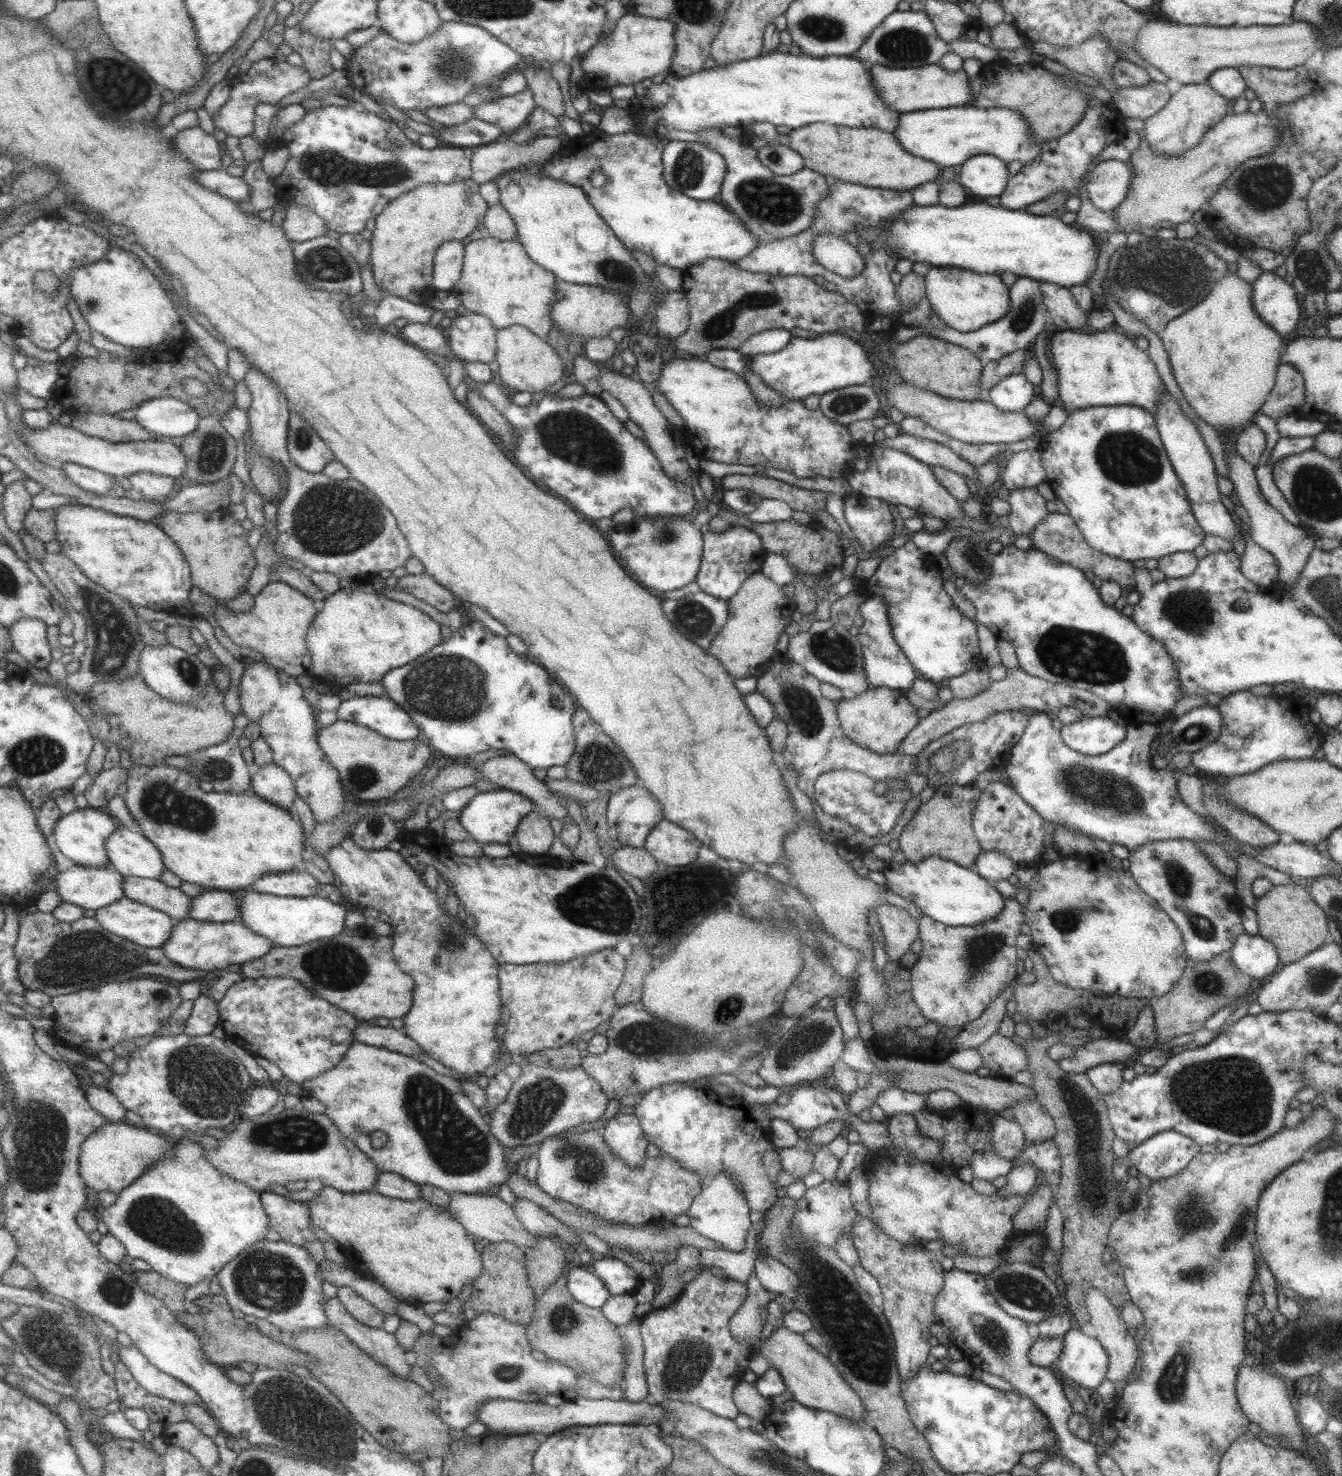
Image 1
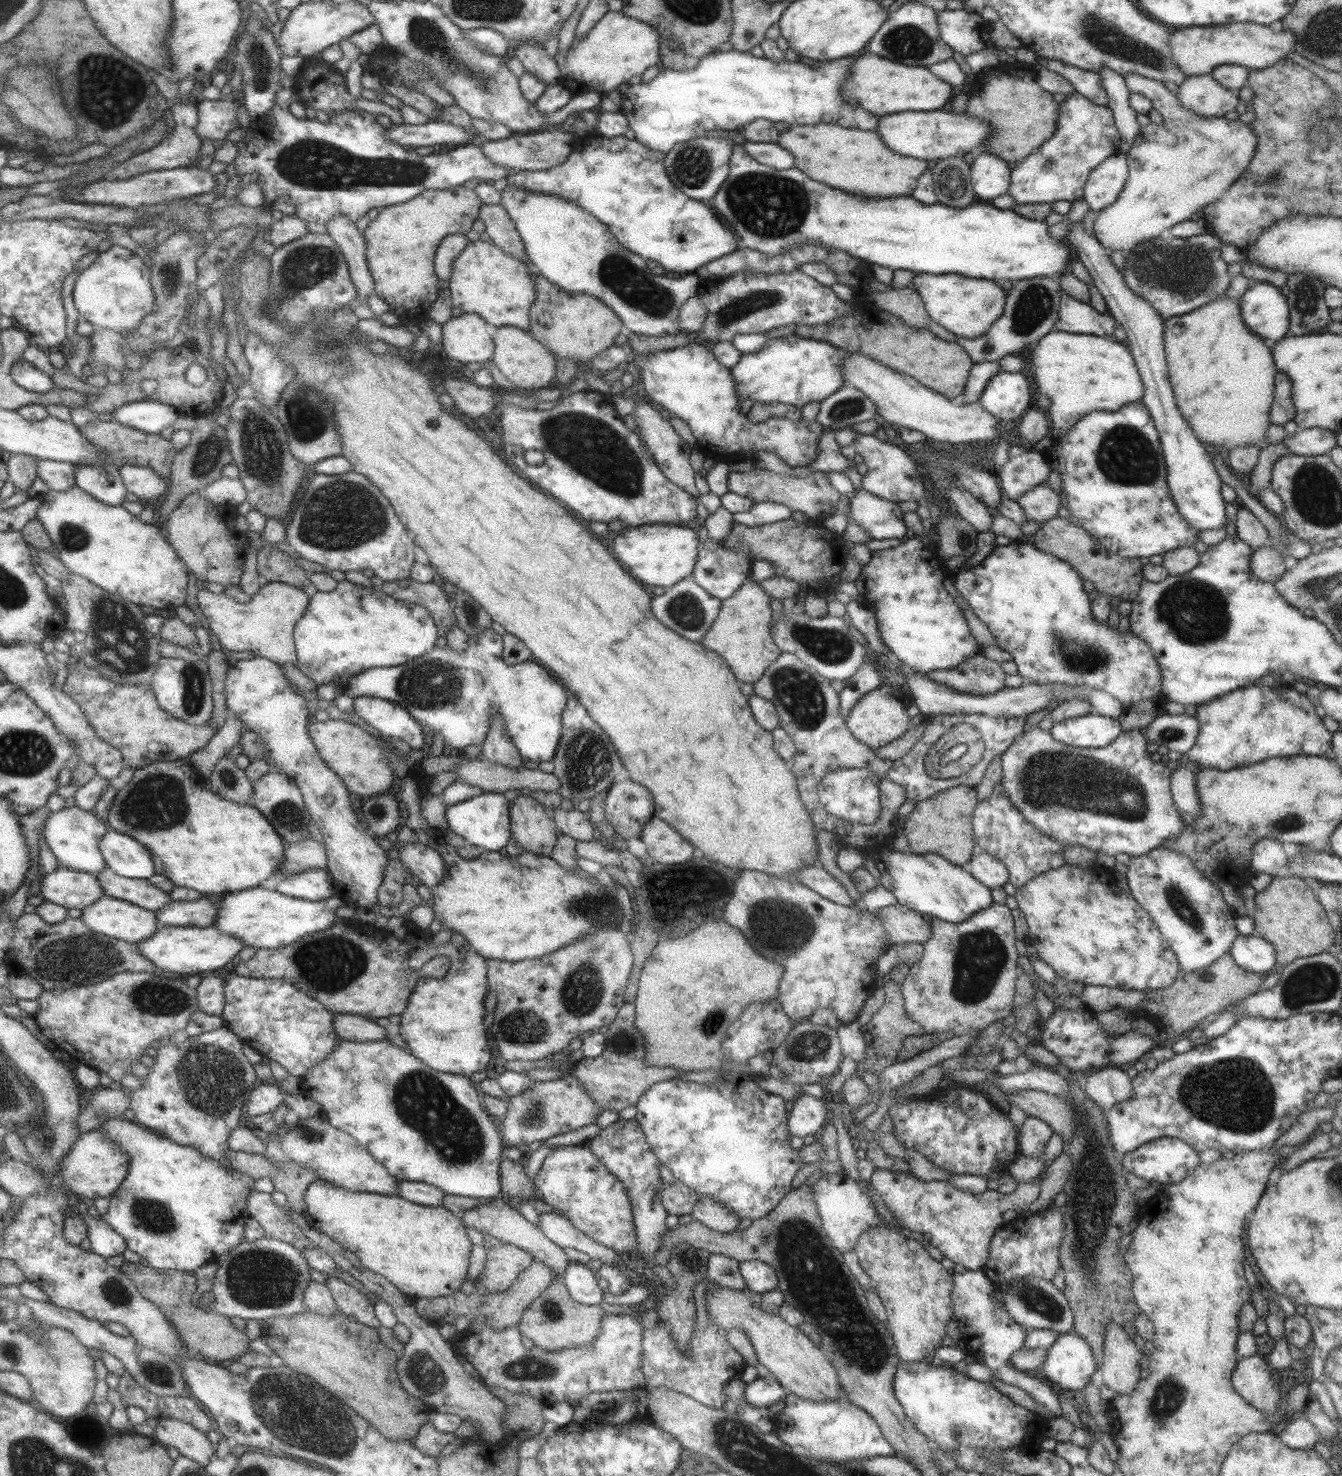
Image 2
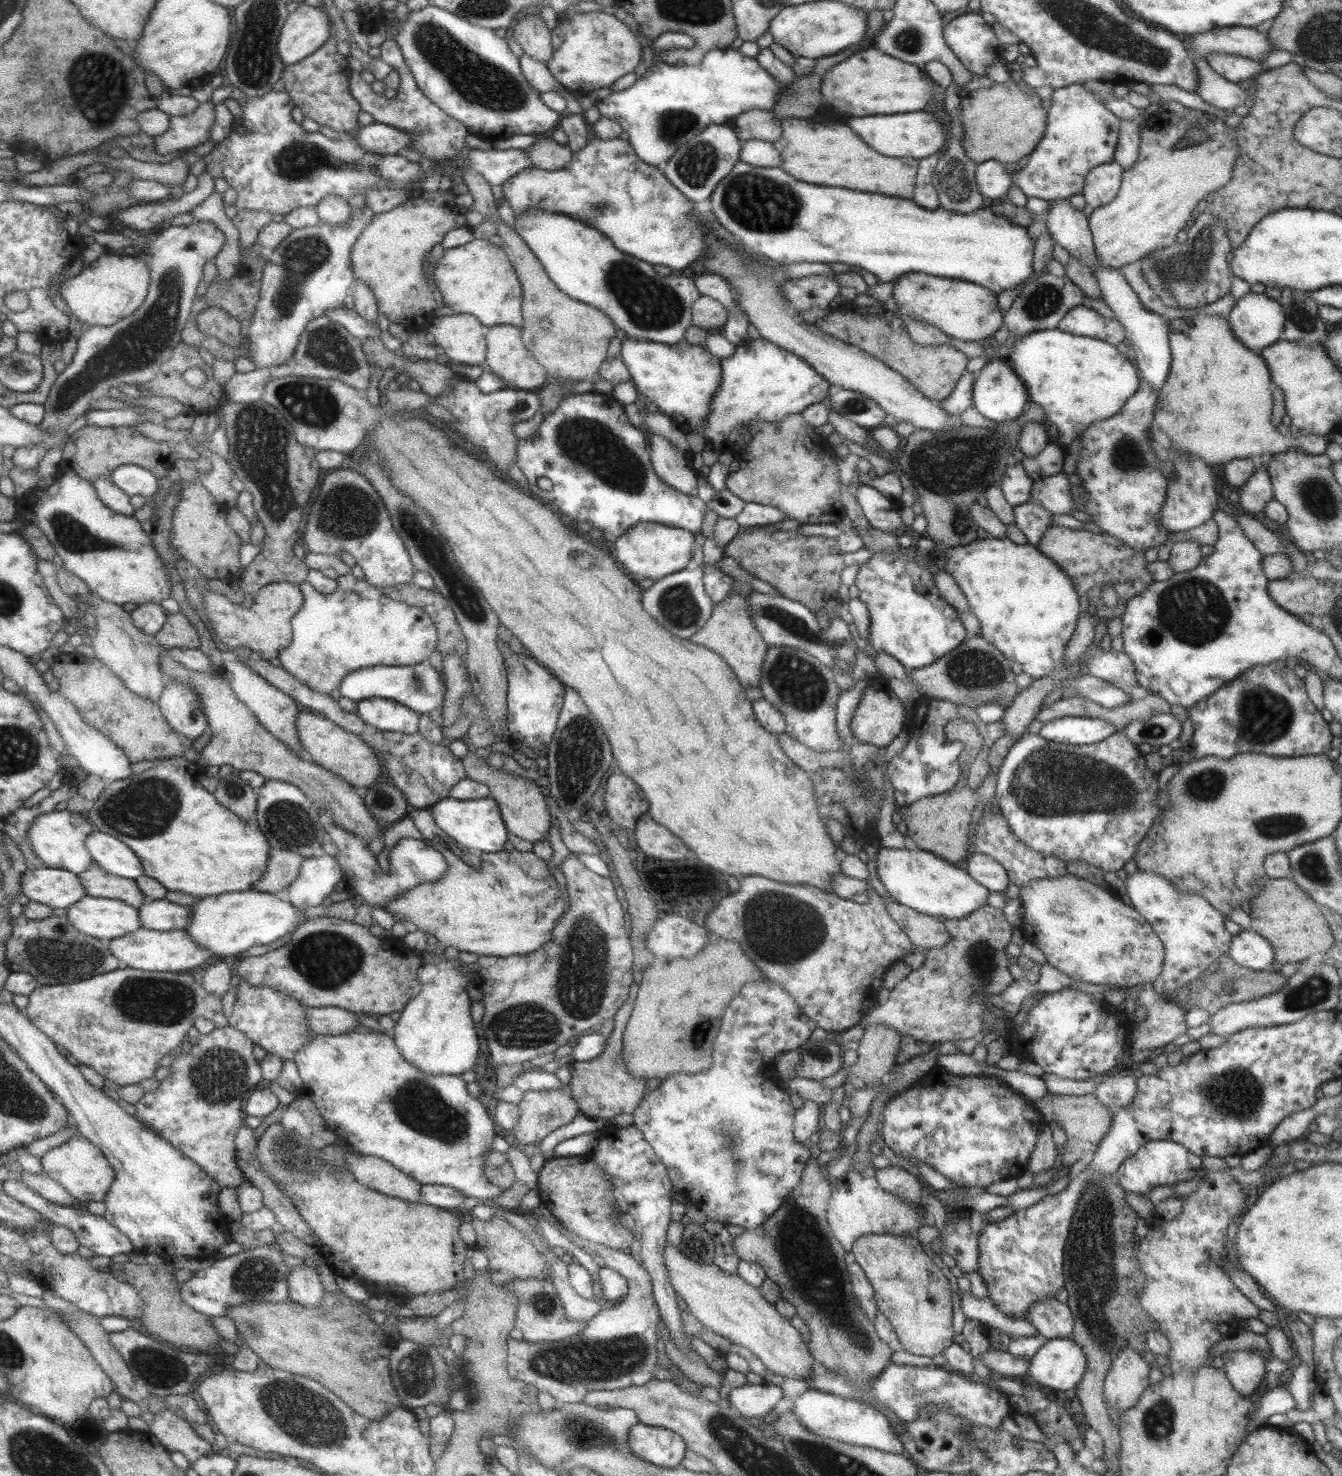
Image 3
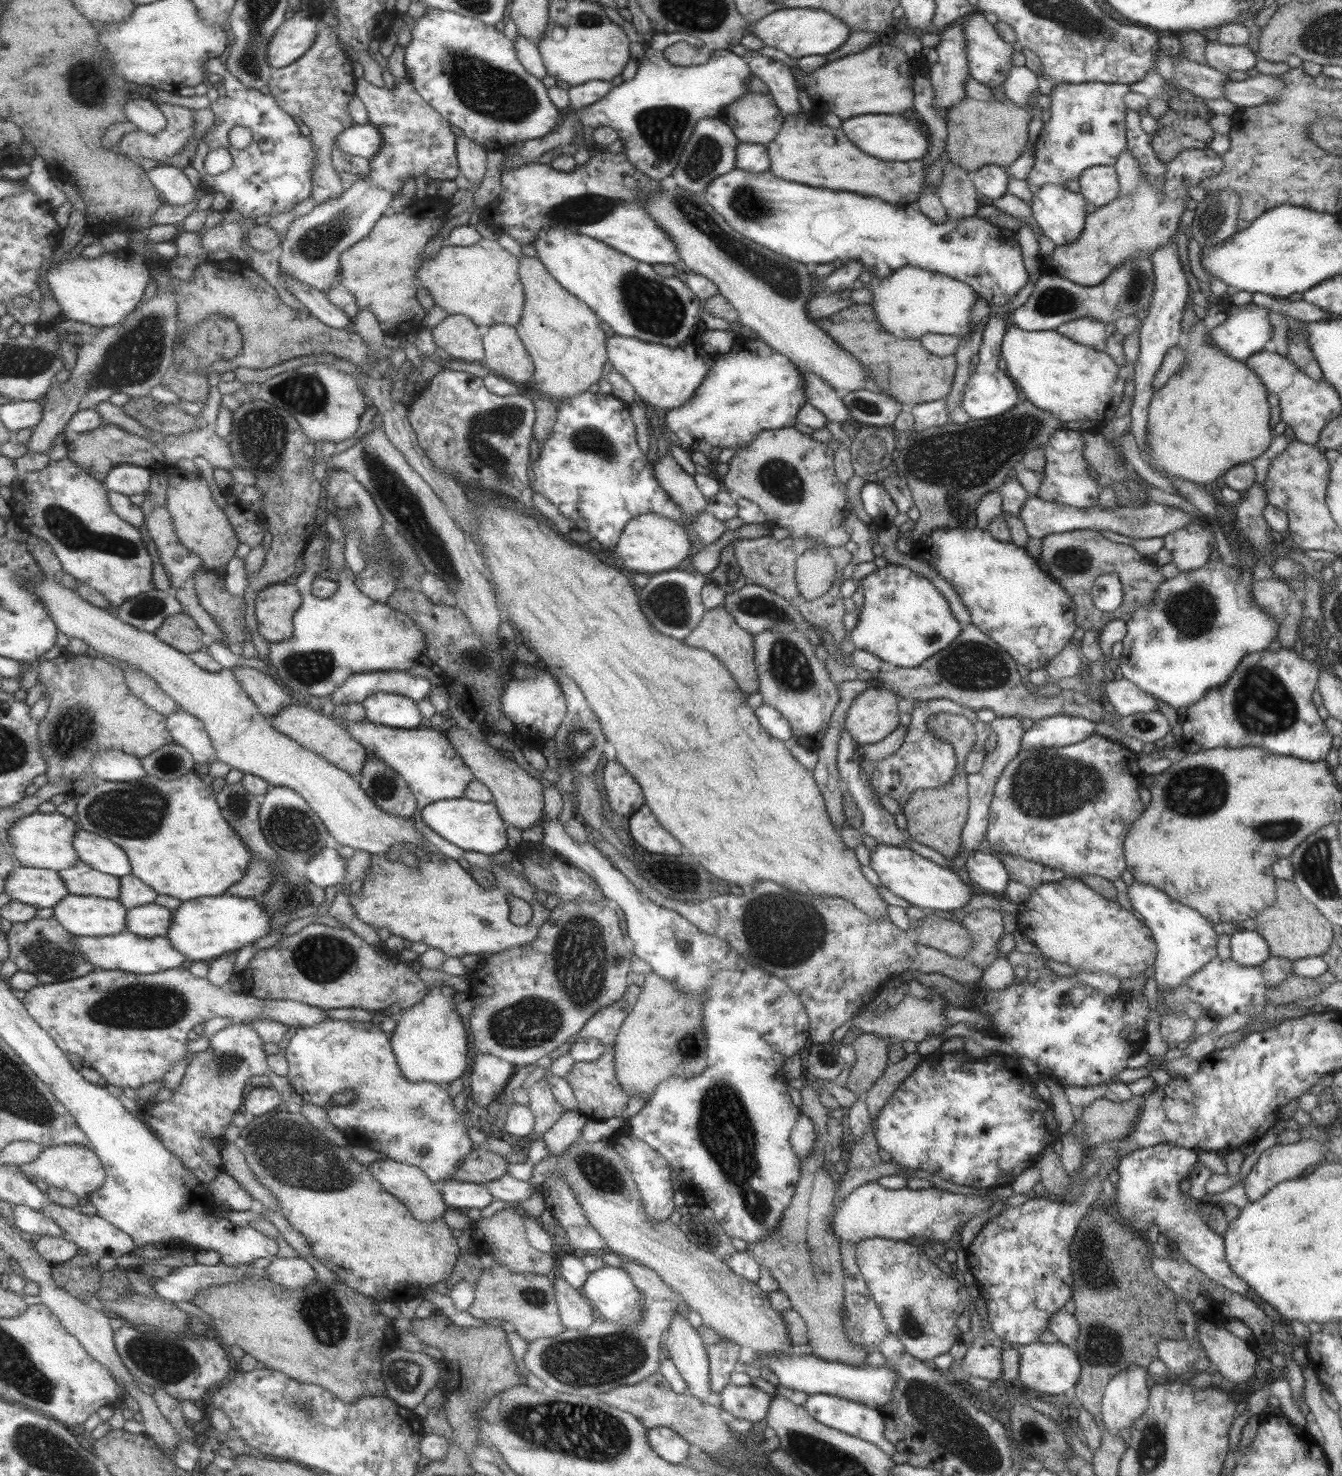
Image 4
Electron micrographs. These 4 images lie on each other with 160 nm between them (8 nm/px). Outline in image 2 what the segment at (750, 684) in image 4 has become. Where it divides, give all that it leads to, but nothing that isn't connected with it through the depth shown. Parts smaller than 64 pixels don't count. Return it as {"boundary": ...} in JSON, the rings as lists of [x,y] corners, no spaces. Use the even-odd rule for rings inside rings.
{"boundary":[[[747,580],[729,598],[720,600],[715,620],[699,641],[705,649],[721,656],[740,683],[752,685],[780,655],[781,650],[775,646],[768,631],[773,614],[769,609],[770,597],[756,582]]]}

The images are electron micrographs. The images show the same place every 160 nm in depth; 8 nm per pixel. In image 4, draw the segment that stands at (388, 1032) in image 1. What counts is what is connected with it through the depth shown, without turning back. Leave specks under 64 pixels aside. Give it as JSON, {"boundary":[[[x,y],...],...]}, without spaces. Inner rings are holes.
{"boundary":[[[173,968],[173,970],[166,970],[155,974],[135,974],[134,972],[126,972],[123,970],[103,970],[95,969],[85,976],[80,976],[74,980],[67,980],[65,982],[57,984],[40,984],[35,986],[33,990],[26,992],[24,1003],[28,1008],[31,1016],[56,1040],[56,1043],[66,1052],[77,1054],[86,1060],[91,1068],[98,1070],[107,1080],[109,1085],[115,1085],[121,1088],[141,1088],[146,1084],[163,1080],[167,1072],[171,1072],[171,1068],[179,1062],[179,1060],[185,1060],[188,1055],[192,1055],[189,1052],[189,1032],[197,1026],[202,1025],[206,1020],[215,1019],[219,1017],[228,1017],[232,1021],[239,1023],[253,1022],[254,1020],[276,1020],[282,1022],[288,1026],[293,1026],[296,1029],[312,1027],[328,1018],[328,1009],[319,1008],[317,1006],[311,1006],[299,1001],[284,1001],[275,999],[260,999],[253,995],[248,995],[245,991],[242,994],[235,994],[226,988],[217,987],[213,985],[208,978],[198,978],[193,976],[189,970],[183,970],[183,968]]]}

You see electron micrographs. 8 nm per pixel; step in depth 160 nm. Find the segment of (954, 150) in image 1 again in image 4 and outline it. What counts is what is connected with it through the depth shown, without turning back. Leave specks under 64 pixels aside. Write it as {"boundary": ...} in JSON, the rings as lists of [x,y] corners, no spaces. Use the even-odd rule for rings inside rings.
{"boundary":[[[865,114],[843,120],[841,128],[845,136],[865,154],[875,156],[879,160],[905,162],[923,159],[927,151],[927,141],[914,122],[911,118],[905,120],[889,114]]]}

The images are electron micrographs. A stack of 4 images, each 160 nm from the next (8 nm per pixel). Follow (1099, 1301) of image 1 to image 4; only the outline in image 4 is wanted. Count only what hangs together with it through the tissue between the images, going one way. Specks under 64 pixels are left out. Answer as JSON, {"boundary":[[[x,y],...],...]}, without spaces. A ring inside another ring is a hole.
{"boundary":[[[1130,1364],[1125,1370],[1118,1372],[1105,1385],[1100,1402],[1101,1421],[1104,1427],[1114,1436],[1119,1436],[1119,1432],[1123,1428],[1129,1429],[1147,1408],[1149,1389],[1145,1380],[1148,1376],[1147,1369],[1139,1368],[1136,1364]]]}

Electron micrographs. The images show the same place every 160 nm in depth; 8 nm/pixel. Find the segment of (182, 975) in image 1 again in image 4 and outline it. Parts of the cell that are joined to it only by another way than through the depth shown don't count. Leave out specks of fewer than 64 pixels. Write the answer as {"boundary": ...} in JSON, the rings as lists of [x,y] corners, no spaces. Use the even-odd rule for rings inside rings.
{"boundary":[[[54,915],[48,919],[35,918],[29,922],[14,923],[7,933],[10,944],[10,959],[17,964],[18,970],[35,973],[42,984],[57,984],[74,980],[96,969],[96,966],[88,962],[84,954],[81,954],[80,950],[76,948],[76,944],[72,942],[76,935],[69,932]]]}

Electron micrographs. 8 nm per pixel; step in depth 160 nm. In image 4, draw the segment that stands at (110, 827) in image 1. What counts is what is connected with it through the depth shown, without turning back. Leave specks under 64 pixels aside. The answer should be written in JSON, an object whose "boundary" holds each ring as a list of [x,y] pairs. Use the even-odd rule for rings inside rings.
{"boundary":[[[57,810],[54,813],[37,811],[18,820],[8,830],[9,838],[6,842],[11,854],[18,858],[17,862],[21,866],[49,868],[61,872],[80,861],[77,849],[73,847],[73,840],[75,840],[79,829],[80,825],[76,818],[65,816]]]}

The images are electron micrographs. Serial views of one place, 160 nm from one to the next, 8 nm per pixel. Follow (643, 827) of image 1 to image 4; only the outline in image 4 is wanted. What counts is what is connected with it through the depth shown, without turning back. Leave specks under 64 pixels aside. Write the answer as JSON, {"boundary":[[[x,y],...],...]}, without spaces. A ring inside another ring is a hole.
{"boundary":[[[607,760],[603,768],[603,785],[610,809],[618,815],[629,818],[644,803],[639,784],[616,760]]]}

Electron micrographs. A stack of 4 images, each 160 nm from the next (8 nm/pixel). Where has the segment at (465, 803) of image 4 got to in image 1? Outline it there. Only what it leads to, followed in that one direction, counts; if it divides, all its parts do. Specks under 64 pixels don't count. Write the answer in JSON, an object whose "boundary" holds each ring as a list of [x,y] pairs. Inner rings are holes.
{"boundary":[[[500,788],[490,792],[478,792],[460,810],[459,824],[467,831],[468,838],[477,843],[508,844],[509,839],[515,834],[517,823],[531,809],[534,804],[528,798],[516,792]]]}

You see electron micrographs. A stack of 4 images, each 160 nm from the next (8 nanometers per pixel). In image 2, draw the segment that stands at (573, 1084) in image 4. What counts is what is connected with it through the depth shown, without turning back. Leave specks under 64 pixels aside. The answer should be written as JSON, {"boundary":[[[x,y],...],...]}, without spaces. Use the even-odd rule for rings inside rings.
{"boundary":[[[624,1001],[613,1022],[607,1025],[604,1033],[605,1048],[603,1052],[595,1058],[582,1057],[574,1063],[574,1067],[569,1071],[578,1080],[584,1093],[592,1098],[594,1104],[602,1111],[611,1110],[618,1113],[627,1106],[636,1105],[639,1097],[652,1084],[669,1080],[679,1072],[676,1068],[644,1065],[642,1055],[644,1040],[634,1026],[634,1018],[634,1004]]]}

